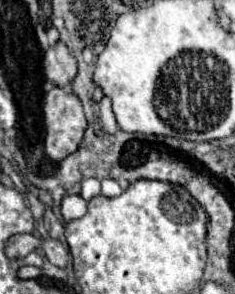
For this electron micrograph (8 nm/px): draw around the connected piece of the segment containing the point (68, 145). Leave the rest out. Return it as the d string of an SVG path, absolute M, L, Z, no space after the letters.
M52 86L46 92L42 114L46 126L44 152L50 160L60 162L76 152L82 142L82 134L86 128L82 102L78 96Z

